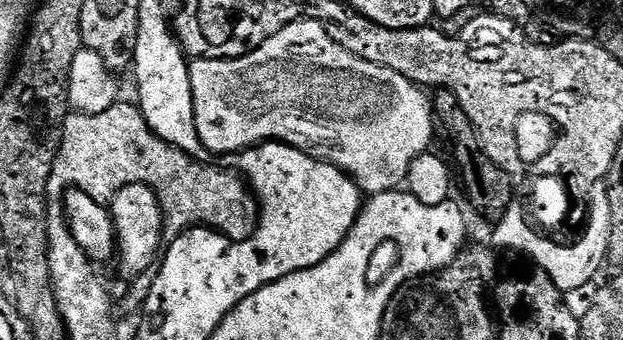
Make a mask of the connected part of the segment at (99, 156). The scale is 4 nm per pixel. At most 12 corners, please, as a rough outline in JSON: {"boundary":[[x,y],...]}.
{"boundary":[[140,106],[70,113],[45,194],[112,204],[127,185],[242,243],[259,208],[240,174],[163,141]]}

